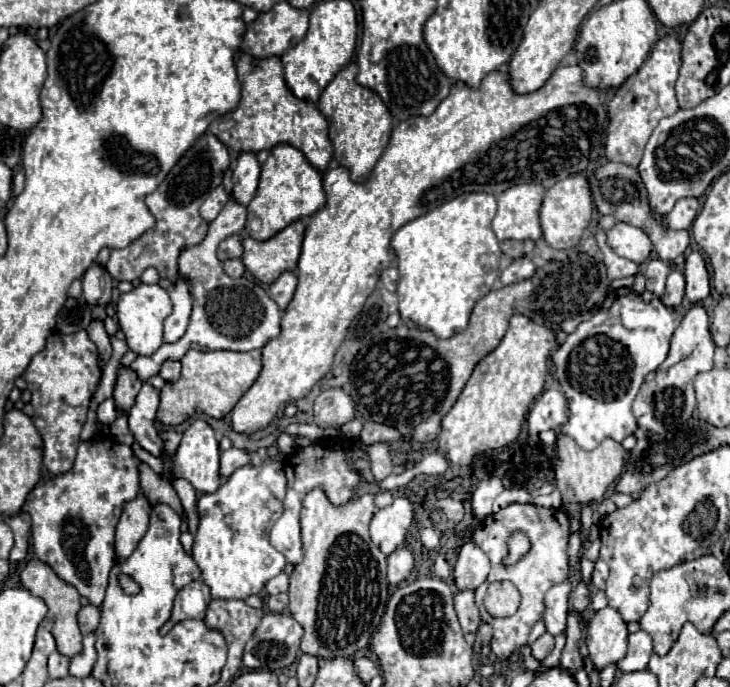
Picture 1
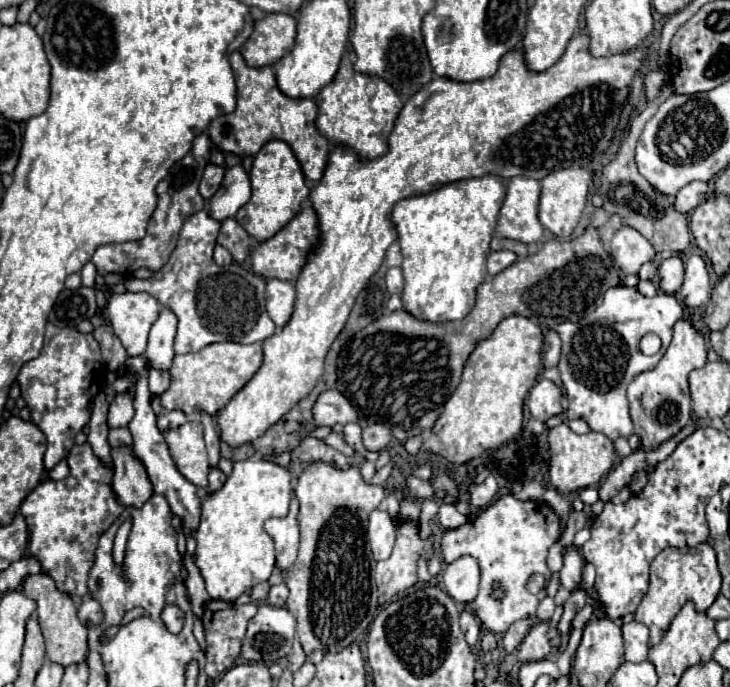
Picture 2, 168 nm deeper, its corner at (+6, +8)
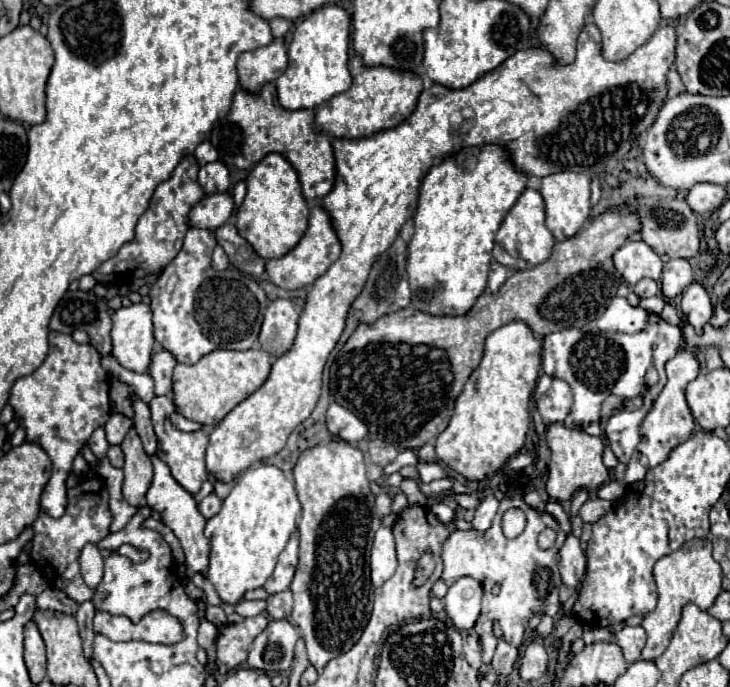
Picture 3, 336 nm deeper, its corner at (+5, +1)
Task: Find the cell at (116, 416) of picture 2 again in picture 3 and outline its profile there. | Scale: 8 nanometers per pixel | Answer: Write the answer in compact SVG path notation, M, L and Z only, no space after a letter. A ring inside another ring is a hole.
M110 415L110 421L104 425L104 431L106 431L106 439L110 445L120 445L126 437L126 433L130 431L132 427L132 421L128 417L122 417L122 415Z

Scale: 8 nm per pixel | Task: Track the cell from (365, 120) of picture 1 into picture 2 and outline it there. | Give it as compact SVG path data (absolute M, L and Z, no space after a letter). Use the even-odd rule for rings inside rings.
M345 54L335 78L321 88L313 98L319 106L317 130L335 146L349 146L355 150L359 160L375 160L389 152L387 138L393 130L393 122L403 108L401 98L381 78L359 74L353 70L353 54Z

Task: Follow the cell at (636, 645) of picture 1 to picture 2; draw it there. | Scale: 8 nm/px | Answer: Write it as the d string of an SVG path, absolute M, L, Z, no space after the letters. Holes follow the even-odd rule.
M641 622L623 624L623 640L625 640L625 660L643 662L647 660L649 650L649 628Z

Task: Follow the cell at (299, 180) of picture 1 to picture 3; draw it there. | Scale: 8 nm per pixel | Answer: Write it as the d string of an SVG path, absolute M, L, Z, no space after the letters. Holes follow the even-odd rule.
M278 153L266 155L246 179L246 197L236 215L238 235L244 237L264 259L284 257L302 239L308 225L308 203L302 195L298 175Z

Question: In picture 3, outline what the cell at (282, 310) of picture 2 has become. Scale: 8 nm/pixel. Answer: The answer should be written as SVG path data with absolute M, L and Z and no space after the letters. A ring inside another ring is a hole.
M276 299L268 305L262 321L262 329L258 335L258 343L266 353L272 353L272 357L280 357L286 353L294 339L298 329L298 311L290 299Z

